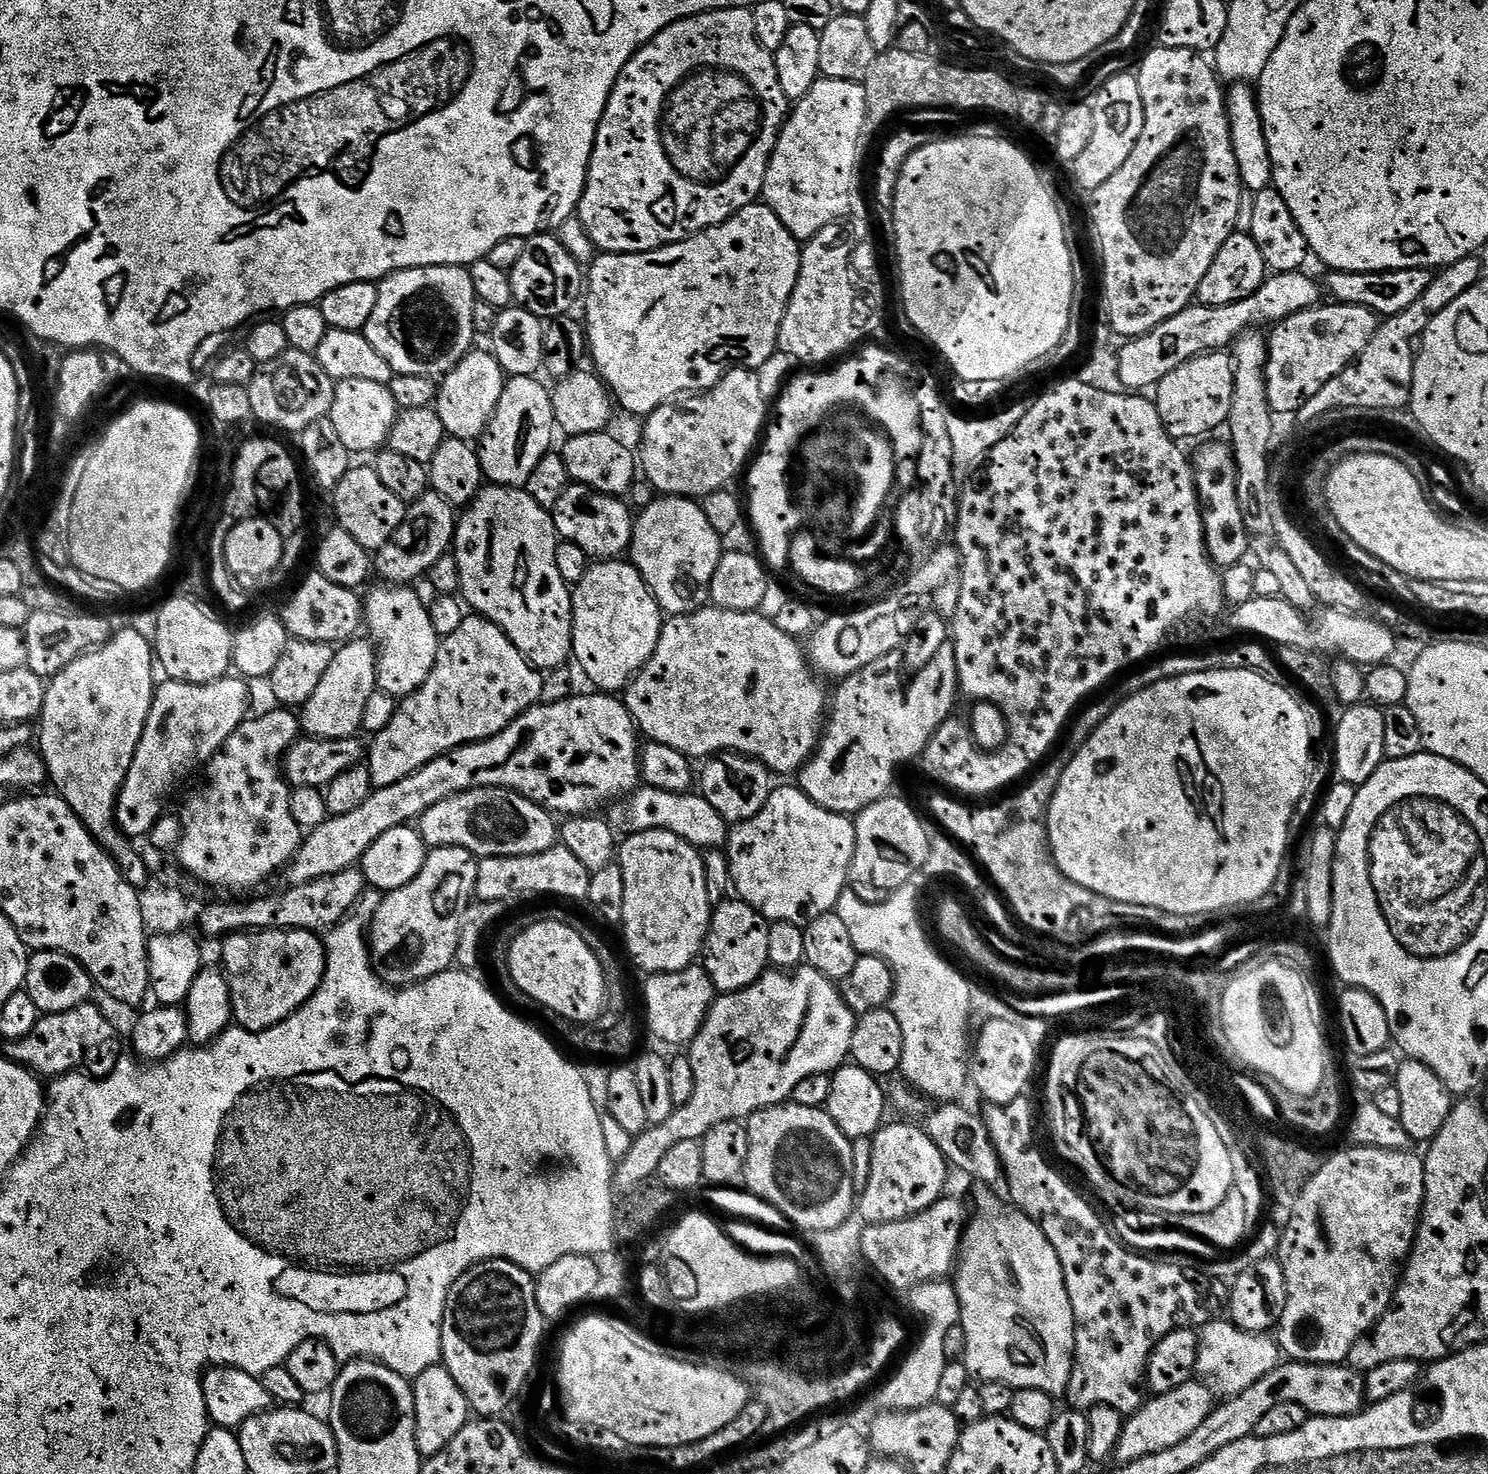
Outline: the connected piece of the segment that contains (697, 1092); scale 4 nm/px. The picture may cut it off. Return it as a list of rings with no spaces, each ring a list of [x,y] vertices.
[[[807,966],[797,967],[795,970],[768,970],[764,975],[756,981],[755,984],[748,988],[743,988],[740,992],[729,992],[721,995],[716,1003],[712,1005],[711,1011],[708,1012],[708,1018],[700,1027],[700,1032],[690,1045],[690,1059],[694,1066],[694,1098],[690,1098],[690,1102],[679,1105],[676,1111],[672,1112],[670,1118],[664,1124],[651,1125],[646,1131],[639,1133],[633,1142],[633,1148],[628,1156],[621,1160],[614,1172],[614,1180],[617,1185],[620,1184],[640,1184],[643,1180],[648,1180],[657,1175],[660,1170],[662,1158],[666,1158],[666,1150],[670,1150],[670,1146],[674,1146],[683,1140],[703,1140],[705,1134],[714,1126],[718,1126],[727,1120],[743,1121],[745,1118],[752,1116],[759,1108],[773,1108],[775,1104],[783,1104],[789,1099],[794,1090],[794,1086],[798,1086],[798,1082],[802,1082],[802,1078],[810,1078],[814,1074],[833,1073],[837,1068],[841,1067],[849,1059],[852,1050],[852,1039],[854,1038],[854,1030],[856,1029],[857,1013],[852,1013],[852,1008],[846,1001],[840,997],[840,992],[835,983],[825,978],[821,972]]]

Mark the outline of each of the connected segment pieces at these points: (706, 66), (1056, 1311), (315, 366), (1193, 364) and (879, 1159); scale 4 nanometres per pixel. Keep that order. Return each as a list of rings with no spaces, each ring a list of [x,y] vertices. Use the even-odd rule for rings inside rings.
[[[717,8],[715,12],[701,12],[698,16],[686,16],[674,21],[632,55],[614,82],[596,131],[596,141],[588,163],[588,177],[578,205],[578,220],[580,216],[585,234],[604,254],[649,252],[724,223],[747,204],[755,204],[761,199],[768,163],[776,148],[776,139],[780,137],[780,129],[789,115],[790,101],[786,94],[782,94],[782,86],[778,86],[776,57],[758,42],[754,34],[754,18],[748,8]]]
[[[988,1192],[978,1193],[976,1213],[973,1216],[971,1213],[960,1238],[954,1287],[961,1308],[958,1328],[964,1331],[962,1361],[975,1379],[977,1376],[977,1381],[1006,1382],[1017,1390],[1033,1388],[1060,1398],[1067,1393],[1076,1354],[1076,1323],[1062,1262],[1039,1223],[1005,1204]]]
[[[293,348],[274,358],[274,362],[259,365],[246,387],[253,417],[272,428],[281,428],[293,434],[303,432],[310,422],[318,422],[318,418],[328,416],[336,393],[336,384],[328,377],[326,370],[322,370],[315,355]]]
[[[1227,351],[1208,352],[1166,374],[1166,378],[1162,378],[1162,382],[1154,389],[1155,395],[1157,394],[1154,396],[1154,403],[1164,429],[1177,442],[1204,436],[1215,428],[1223,429],[1232,409],[1235,381],[1234,360]]]
[[[912,1122],[904,1123],[908,1124],[885,1123],[880,1131],[871,1137],[870,1178],[858,1196],[858,1216],[860,1212],[865,1225],[894,1222],[895,1220],[905,1220],[907,1216],[916,1216],[945,1195],[944,1183],[948,1180],[948,1172],[950,1173],[950,1166],[946,1157],[940,1153],[938,1146],[924,1131],[923,1127]]]

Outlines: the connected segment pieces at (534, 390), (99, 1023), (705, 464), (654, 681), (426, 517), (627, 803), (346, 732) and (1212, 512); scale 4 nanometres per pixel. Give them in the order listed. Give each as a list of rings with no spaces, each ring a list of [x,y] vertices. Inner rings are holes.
[[[514,376],[504,381],[502,398],[498,398],[498,406],[478,440],[480,469],[489,485],[524,488],[534,474],[534,466],[549,455],[556,419],[552,393],[538,381],[536,376]]]
[[[89,1002],[71,1008],[70,1011],[43,1015],[34,1030],[28,1036],[9,1043],[10,1046],[6,1052],[15,1062],[36,1071],[41,1077],[59,1078],[73,1073],[88,1050],[104,1045],[112,1038],[115,1039],[115,1036],[115,1030],[108,1022],[104,1011],[97,1003]]]
[[[733,368],[717,380],[713,388],[699,394],[660,404],[643,421],[644,437],[638,448],[638,464],[648,475],[648,480],[665,497],[703,498],[712,492],[721,491],[740,472],[740,467],[749,463],[770,416],[769,401],[762,394],[759,371],[750,368]]]
[[[705,606],[691,612],[685,616],[668,616],[663,621],[658,646],[654,654],[650,657],[647,664],[636,673],[631,684],[628,685],[623,693],[622,699],[624,705],[628,707],[629,714],[636,722],[636,727],[649,741],[656,741],[672,747],[676,751],[689,758],[704,756],[703,758],[712,758],[717,754],[739,754],[741,756],[751,756],[754,760],[760,760],[768,767],[769,772],[788,776],[799,773],[800,769],[812,759],[813,752],[816,751],[822,729],[826,724],[826,709],[830,704],[829,693],[824,693],[824,688],[820,685],[821,677],[814,674],[810,667],[809,657],[806,655],[805,645],[795,635],[784,633],[779,628],[775,619],[767,620],[760,616],[759,611],[754,612],[735,612],[725,608],[715,606]]]
[[[427,491],[407,505],[404,521],[392,531],[392,537],[383,544],[374,556],[374,568],[385,576],[392,586],[408,586],[420,575],[428,574],[440,560],[445,559],[444,551],[451,549],[456,534],[458,519],[453,505],[444,501],[434,491]]]
[[[640,786],[631,794],[617,799],[607,809],[607,812],[606,819],[617,833],[631,834],[633,832],[648,832],[652,828],[661,828],[670,834],[678,834],[678,838],[694,845],[698,850],[705,850],[704,848],[723,849],[727,845],[730,835],[728,821],[724,820],[722,814],[718,814],[718,810],[714,810],[714,806],[710,806],[710,802],[706,802],[706,798],[699,794],[670,793],[664,789]]]
[[[353,638],[335,649],[333,661],[327,667],[318,687],[302,708],[302,726],[307,735],[317,739],[343,740],[355,737],[363,722],[364,708],[377,691],[377,649],[368,640]]]
[[[1227,443],[1208,444],[1194,452],[1192,473],[1196,475],[1196,494],[1204,513],[1204,546],[1208,558],[1217,569],[1237,567],[1244,555],[1250,552],[1250,536],[1243,505],[1237,488],[1237,466],[1233,449]]]

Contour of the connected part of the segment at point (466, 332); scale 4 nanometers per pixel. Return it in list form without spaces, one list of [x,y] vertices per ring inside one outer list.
[[[467,267],[407,268],[379,281],[378,306],[374,306],[363,334],[370,346],[390,362],[395,375],[443,378],[467,352],[473,351],[472,339],[478,336],[474,330],[476,301]]]

